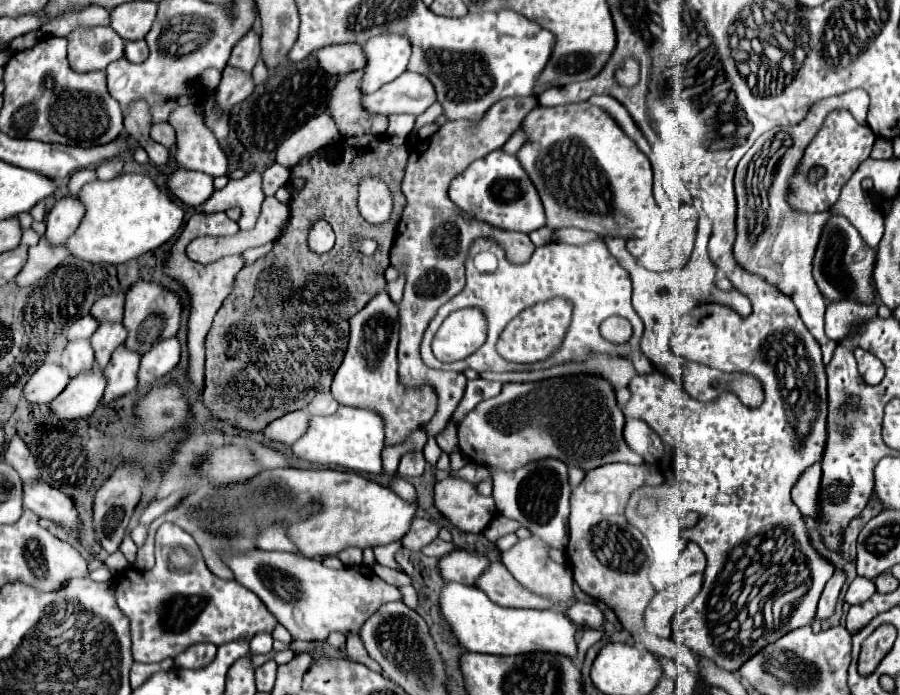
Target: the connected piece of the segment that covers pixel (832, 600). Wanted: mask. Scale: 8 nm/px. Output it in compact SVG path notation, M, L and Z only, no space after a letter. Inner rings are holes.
M836 571L830 581L826 583L824 591L822 591L822 597L820 597L820 603L818 603L818 613L816 617L818 619L824 619L824 617L830 617L834 613L834 607L836 607L836 599L840 595L840 589L846 581L846 573L844 571Z

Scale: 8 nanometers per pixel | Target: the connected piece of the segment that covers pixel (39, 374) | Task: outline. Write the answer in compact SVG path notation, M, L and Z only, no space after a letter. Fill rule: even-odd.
M44 363L24 385L24 399L36 405L48 405L68 385L68 373L56 363Z

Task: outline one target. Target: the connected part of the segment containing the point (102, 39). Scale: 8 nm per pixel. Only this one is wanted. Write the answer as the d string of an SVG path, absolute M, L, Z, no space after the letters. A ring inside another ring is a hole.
M76 27L66 39L70 67L80 73L106 69L124 51L124 41L110 27Z

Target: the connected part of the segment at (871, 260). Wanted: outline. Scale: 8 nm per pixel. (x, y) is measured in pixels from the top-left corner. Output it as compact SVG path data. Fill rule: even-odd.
M830 215L828 223L822 229L816 255L812 261L814 279L822 291L822 295L830 301L844 301L854 299L858 303L874 303L876 287L872 281L872 271L876 263L876 249L868 247L864 239L858 235L856 227L844 215Z

